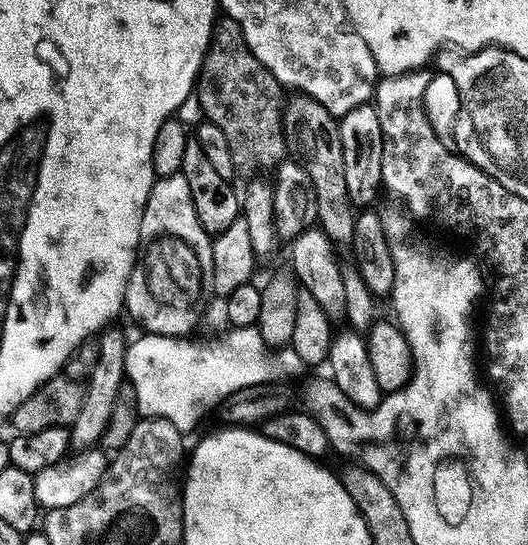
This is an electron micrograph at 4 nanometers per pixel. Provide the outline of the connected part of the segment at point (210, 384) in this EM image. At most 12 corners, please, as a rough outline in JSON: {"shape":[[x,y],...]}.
{"shape":[[257,325],[219,342],[143,333],[126,348],[142,418],[189,432],[268,383]]}

